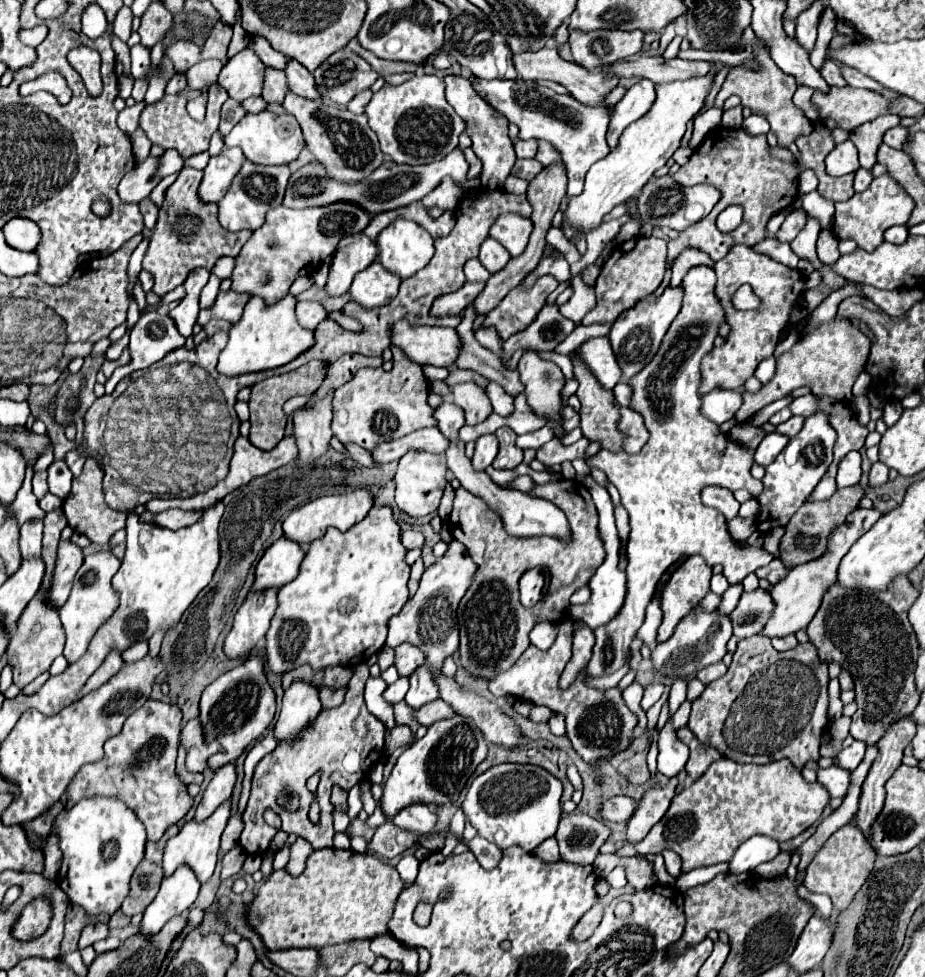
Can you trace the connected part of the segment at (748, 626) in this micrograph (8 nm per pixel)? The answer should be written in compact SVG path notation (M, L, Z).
M761 588L757 592L743 592L737 608L731 612L733 636L743 640L759 634L761 626L765 626L765 620L769 620L771 610L773 600L769 592L763 592Z

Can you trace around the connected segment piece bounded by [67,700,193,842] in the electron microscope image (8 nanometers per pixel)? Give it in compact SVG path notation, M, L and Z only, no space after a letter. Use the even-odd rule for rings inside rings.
M147 700L145 706L125 720L121 732L105 742L103 758L93 764L85 764L85 768L73 776L67 786L67 806L71 808L71 804L89 796L121 798L145 824L147 838L157 842L169 826L177 824L193 808L193 798L175 772L179 734L179 706Z

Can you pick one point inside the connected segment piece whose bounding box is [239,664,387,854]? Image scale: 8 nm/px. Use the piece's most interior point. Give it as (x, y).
(345, 742)

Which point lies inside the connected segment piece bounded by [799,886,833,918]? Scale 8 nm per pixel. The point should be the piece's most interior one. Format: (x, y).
(822, 904)

